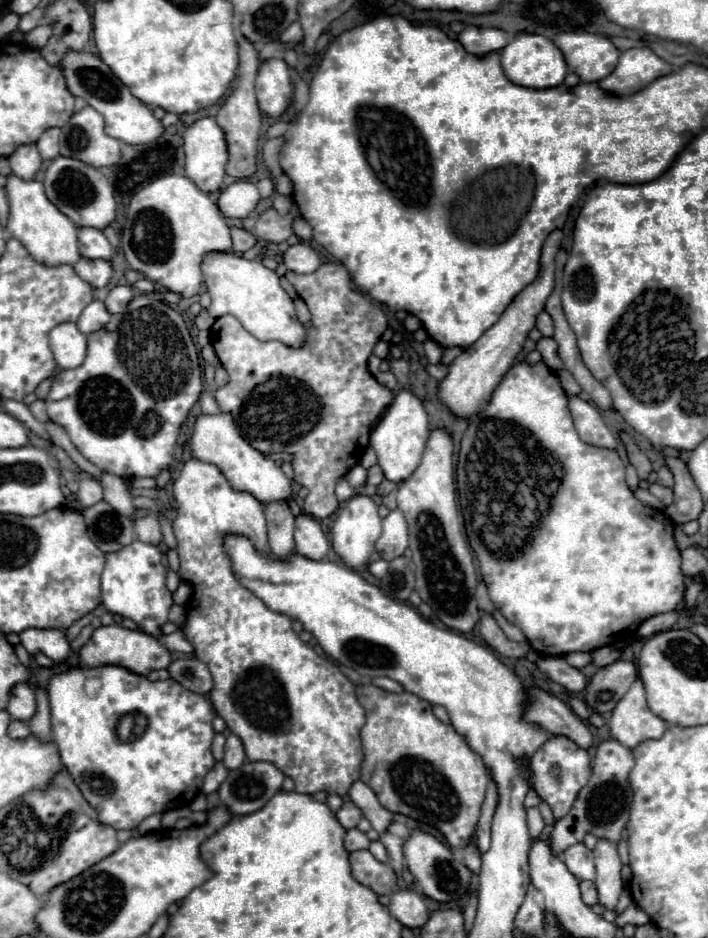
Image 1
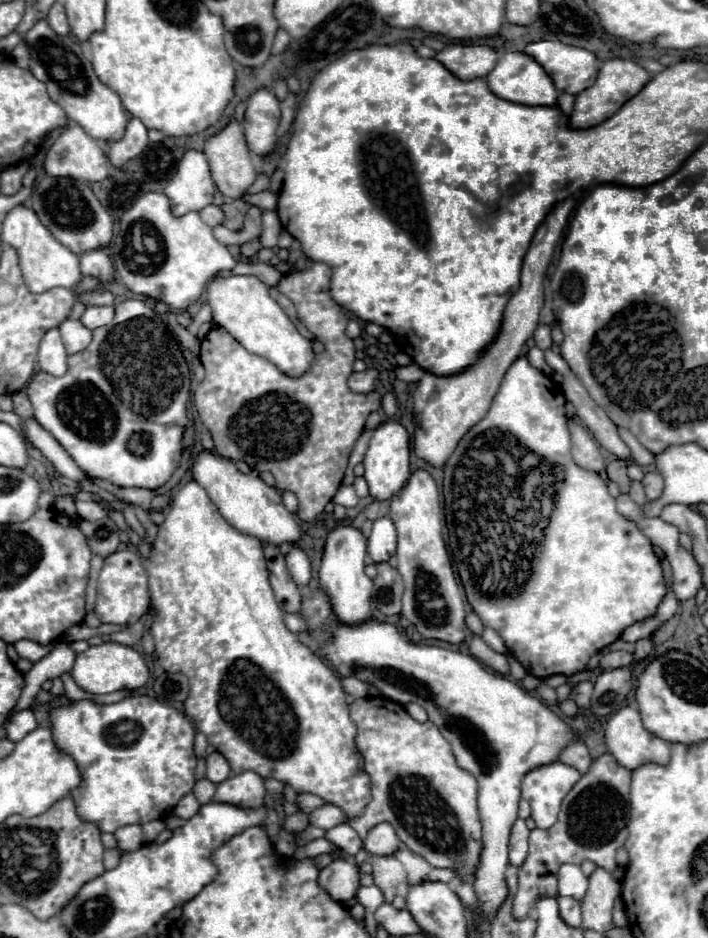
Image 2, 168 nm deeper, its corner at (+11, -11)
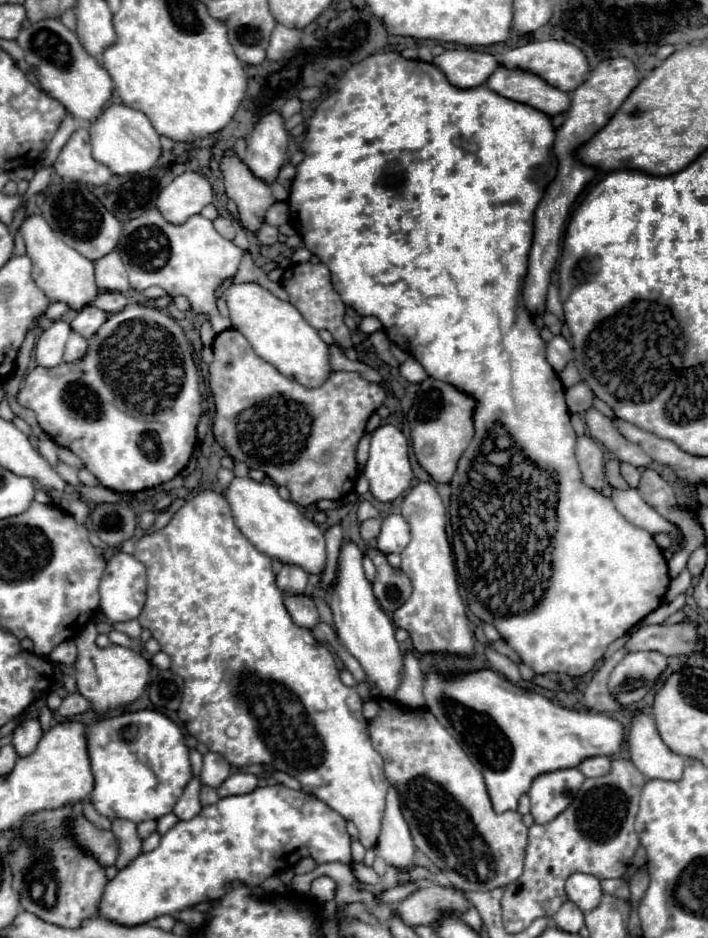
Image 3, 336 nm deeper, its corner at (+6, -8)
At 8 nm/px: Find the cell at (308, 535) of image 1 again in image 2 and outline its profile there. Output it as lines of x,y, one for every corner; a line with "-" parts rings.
295,544
291,548
291,552
287,552
285,562
287,562
287,570
289,570
293,582
297,586
307,586
307,582
311,578
311,562
309,562
309,556
305,554
305,550

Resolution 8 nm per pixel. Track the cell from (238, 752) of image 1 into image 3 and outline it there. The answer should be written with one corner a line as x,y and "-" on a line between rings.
204,753
204,767
200,773
200,783
218,789
218,785
222,785
222,781
226,781
226,777
232,773
230,763
218,755
218,753

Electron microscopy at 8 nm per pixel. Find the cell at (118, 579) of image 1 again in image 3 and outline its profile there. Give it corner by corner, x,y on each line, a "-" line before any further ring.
118,551
108,561
102,583
100,583
100,609
102,609
102,613
112,623
130,621
140,615
144,601
146,601
146,569
144,569
144,565
136,557

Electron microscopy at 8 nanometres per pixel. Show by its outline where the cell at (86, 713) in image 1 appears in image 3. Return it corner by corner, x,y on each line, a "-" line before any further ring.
146,709
138,713
124,713
110,717
88,727
88,751
94,773
94,791
90,795
96,811
110,821
128,819
132,823
142,823
148,819
160,819
166,813
172,813
176,801
180,799
184,787
190,781
190,761
188,747
184,745
182,729
172,723
166,715

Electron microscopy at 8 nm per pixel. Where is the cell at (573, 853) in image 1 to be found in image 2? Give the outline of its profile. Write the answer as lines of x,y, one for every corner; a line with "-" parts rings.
561,864
557,880
559,880
559,896
571,896
575,900
583,900
587,890
587,876
581,872
577,864

